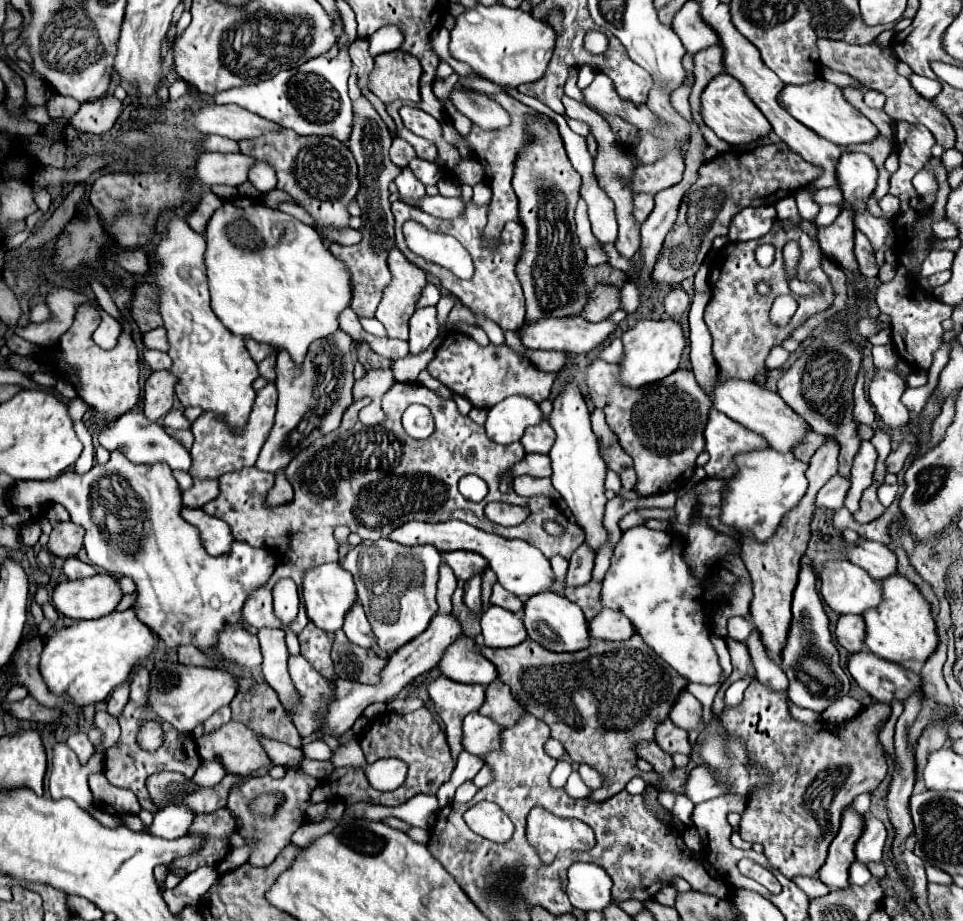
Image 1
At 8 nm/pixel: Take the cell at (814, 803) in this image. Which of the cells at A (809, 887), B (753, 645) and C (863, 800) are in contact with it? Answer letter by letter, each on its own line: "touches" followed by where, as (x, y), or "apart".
A: touches (805, 875)
B: touches (768, 685)
C: touches (860, 794)

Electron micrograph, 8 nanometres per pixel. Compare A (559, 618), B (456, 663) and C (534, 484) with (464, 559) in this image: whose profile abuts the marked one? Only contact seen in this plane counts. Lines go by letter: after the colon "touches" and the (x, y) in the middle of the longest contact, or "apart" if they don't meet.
A: apart
B: apart
C: apart

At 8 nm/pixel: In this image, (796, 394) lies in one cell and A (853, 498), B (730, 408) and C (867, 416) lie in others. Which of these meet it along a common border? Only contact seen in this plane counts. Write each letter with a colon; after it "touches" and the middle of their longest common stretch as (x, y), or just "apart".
A: touches (854, 458)
B: touches (791, 408)
C: touches (853, 402)

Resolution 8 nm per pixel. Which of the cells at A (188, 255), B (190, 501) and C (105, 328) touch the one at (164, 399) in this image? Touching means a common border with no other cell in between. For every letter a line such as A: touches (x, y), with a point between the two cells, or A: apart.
A: touches (177, 381)
B: apart
C: apart

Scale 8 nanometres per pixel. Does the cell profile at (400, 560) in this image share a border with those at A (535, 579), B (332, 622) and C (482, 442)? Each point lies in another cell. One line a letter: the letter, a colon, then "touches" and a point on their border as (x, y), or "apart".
A: touches (416, 545)
B: touches (352, 579)
C: touches (376, 539)

